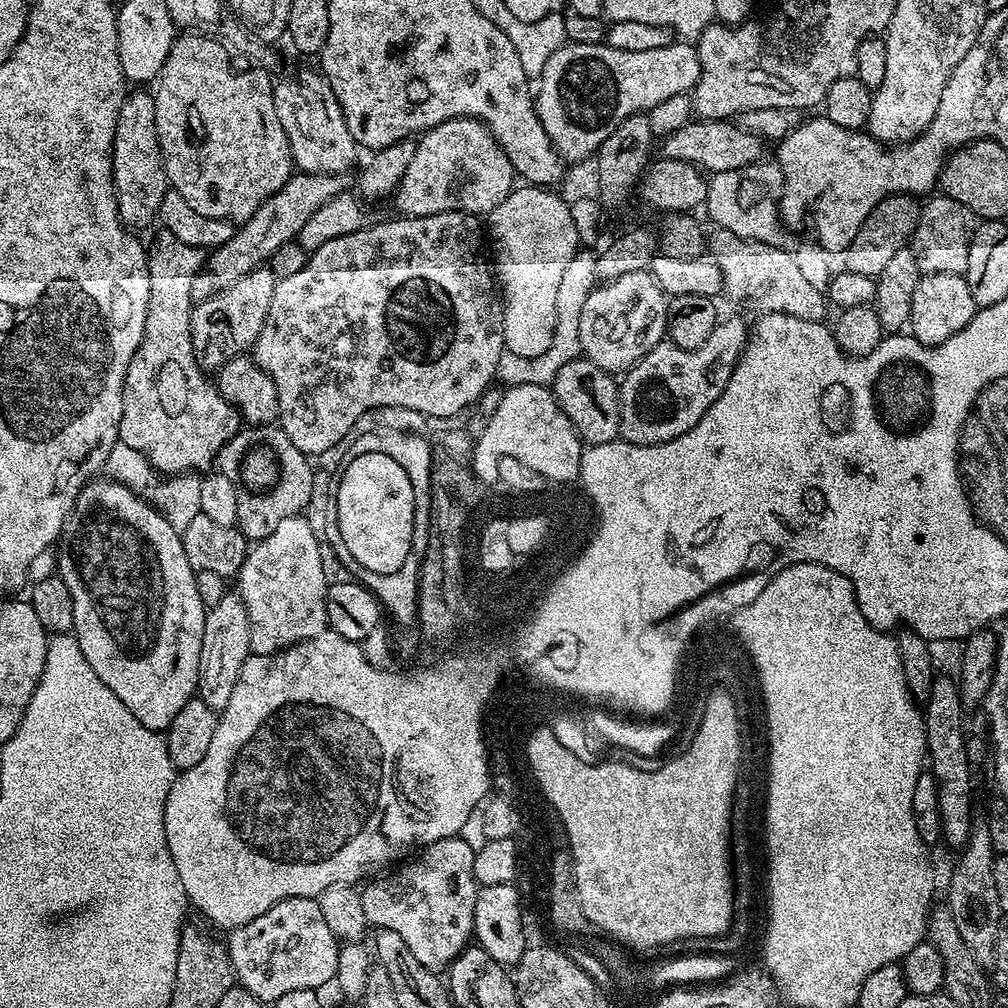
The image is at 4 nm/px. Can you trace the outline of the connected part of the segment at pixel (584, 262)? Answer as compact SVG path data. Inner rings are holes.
M579 251L574 258L566 264L565 273L562 274L561 283L557 287L557 309L555 311L555 328L553 341L545 354L535 358L525 358L518 354L510 354L507 350L500 356L496 367L496 377L503 385L512 387L514 385L551 385L553 378L557 376L558 370L581 355L580 339L578 338L578 324L581 321L582 309L586 304L595 287L597 287L599 276L597 274L596 256L593 253Z

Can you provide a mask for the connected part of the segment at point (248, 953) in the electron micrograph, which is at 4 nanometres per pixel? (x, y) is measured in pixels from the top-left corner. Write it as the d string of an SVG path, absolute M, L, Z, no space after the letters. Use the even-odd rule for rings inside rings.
M291 896L266 910L266 914L258 914L250 922L231 929L227 933L226 947L235 983L241 988L250 990L254 998L258 998L266 1006L271 1006L282 994L290 994L290 990L306 990L307 988L323 989L323 984L331 985L336 979L338 970L338 954L342 944L326 926L325 919L317 901L311 896Z

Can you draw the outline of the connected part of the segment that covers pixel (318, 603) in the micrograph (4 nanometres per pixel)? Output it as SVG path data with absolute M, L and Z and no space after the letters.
M303 515L291 516L281 521L274 533L266 539L257 541L248 551L240 571L237 572L237 595L246 606L246 614L252 629L250 630L250 646L258 656L273 656L275 652L283 652L294 644L302 644L313 640L318 634L329 631L326 600L328 598L329 579L322 564L320 538L317 531L310 528Z

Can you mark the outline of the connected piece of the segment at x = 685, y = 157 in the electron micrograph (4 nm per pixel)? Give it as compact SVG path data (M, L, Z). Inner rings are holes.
M693 119L692 123L682 126L682 130L674 130L674 134L663 137L663 155L669 160L681 160L687 164L695 164L697 168L708 174L738 170L742 166L750 166L761 159L766 147L765 141L752 132L741 128L739 123L728 120Z

